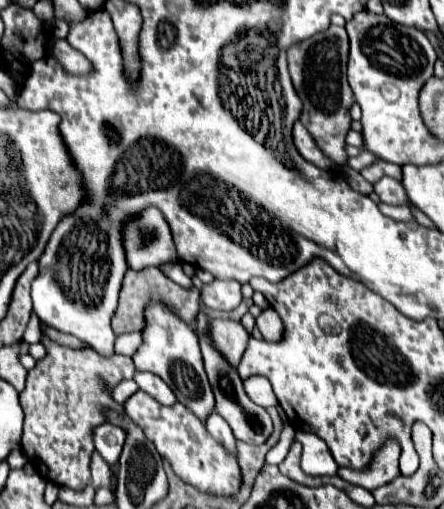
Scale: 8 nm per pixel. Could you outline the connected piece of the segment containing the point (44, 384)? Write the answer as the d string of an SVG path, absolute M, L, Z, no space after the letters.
M45 336L41 342L47 346L47 356L43 360L39 360L33 370L29 370L25 390L21 392L21 406L25 412L21 448L27 454L27 458L35 464L37 472L43 478L47 478L59 486L69 486L73 490L81 490L91 480L89 462L91 462L91 454L93 454L93 430L97 428L97 424L105 422L105 416L101 410L111 408L111 410L123 412L123 406L113 402L111 390L121 380L132 379L136 369L132 358L128 356L114 354L105 358L90 347L71 349L57 346Z

